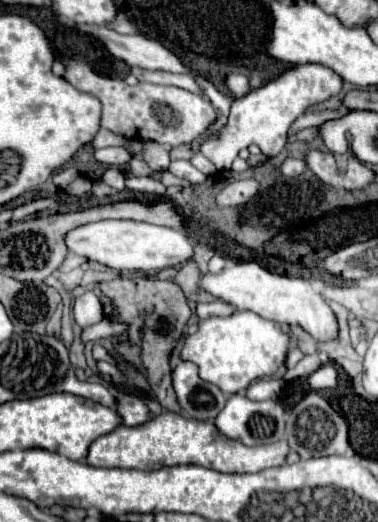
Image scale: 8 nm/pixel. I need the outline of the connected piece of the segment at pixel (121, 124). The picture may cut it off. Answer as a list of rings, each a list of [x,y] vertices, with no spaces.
[[[67,58],[65,62],[64,78],[80,92],[88,92],[102,102],[102,126],[114,134],[132,140],[156,140],[160,144],[168,144],[170,148],[174,148],[198,140],[216,122],[214,106],[206,98],[192,94],[188,90],[176,86],[156,86],[146,82],[128,86],[121,78],[94,72],[83,61]]]

